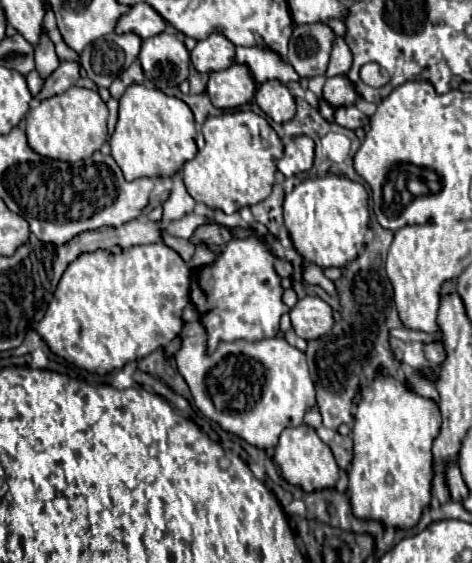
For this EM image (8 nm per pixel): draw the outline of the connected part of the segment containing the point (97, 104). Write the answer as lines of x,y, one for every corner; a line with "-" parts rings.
72,86
64,94
42,100
26,116
26,136
30,148
46,158
76,162
90,158
106,142
108,108
94,90

